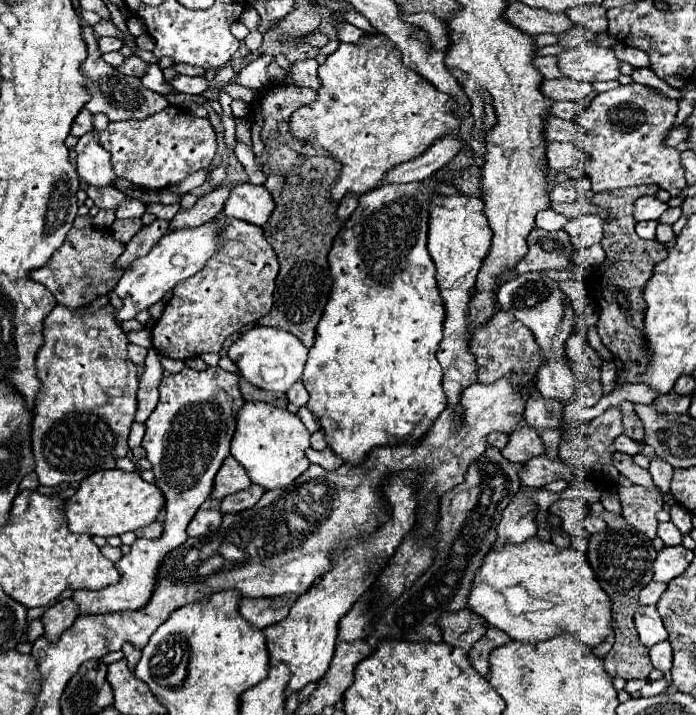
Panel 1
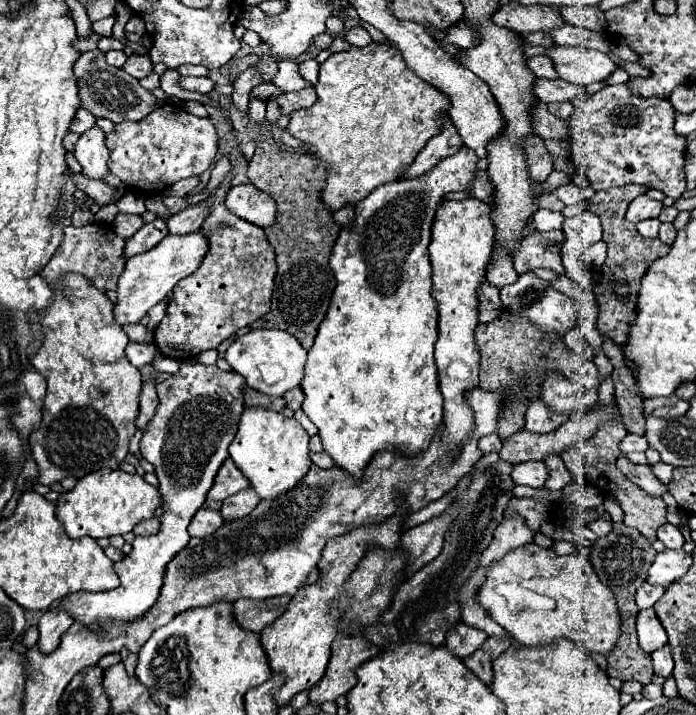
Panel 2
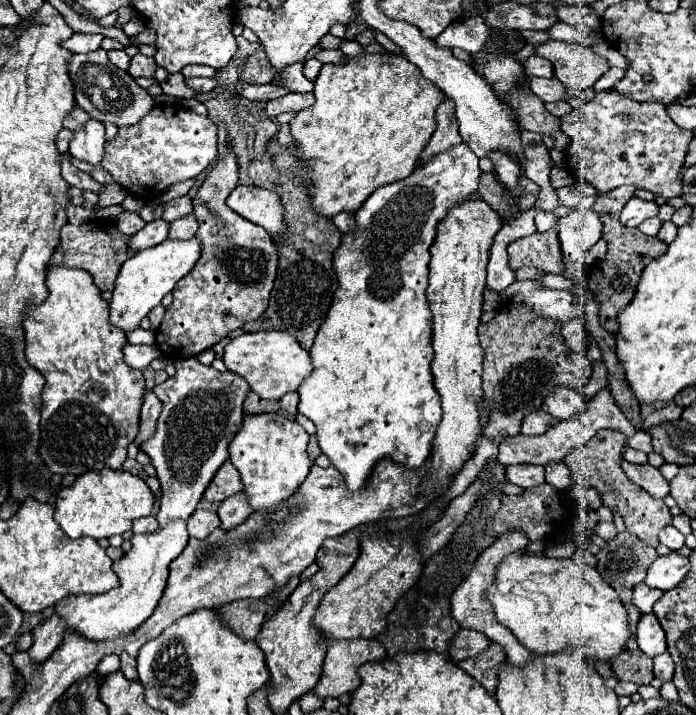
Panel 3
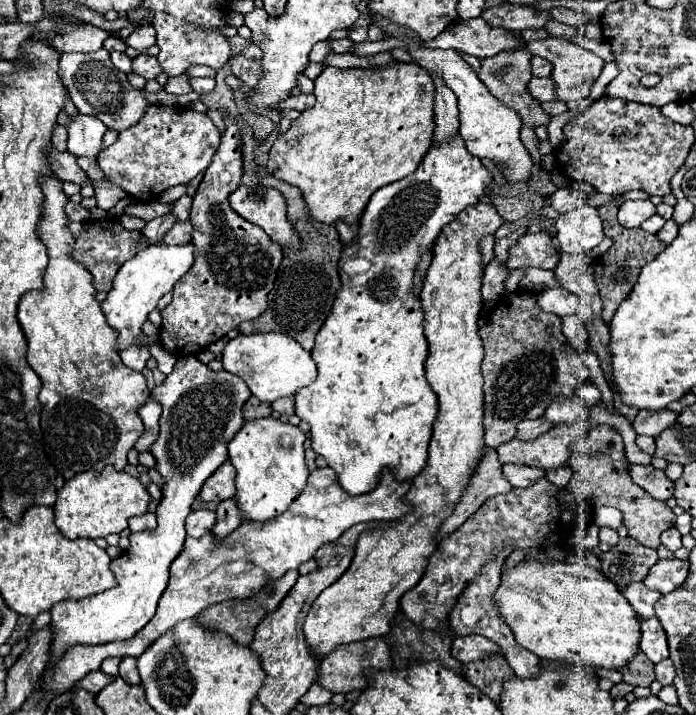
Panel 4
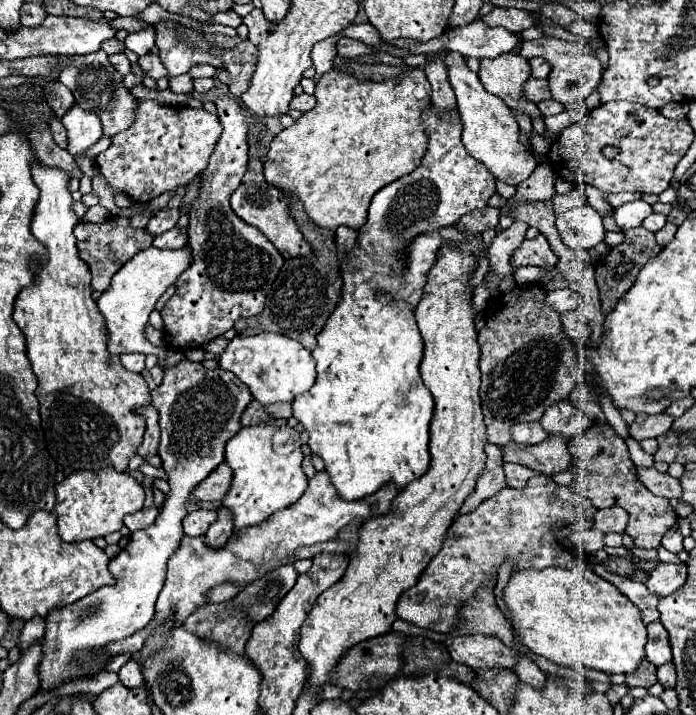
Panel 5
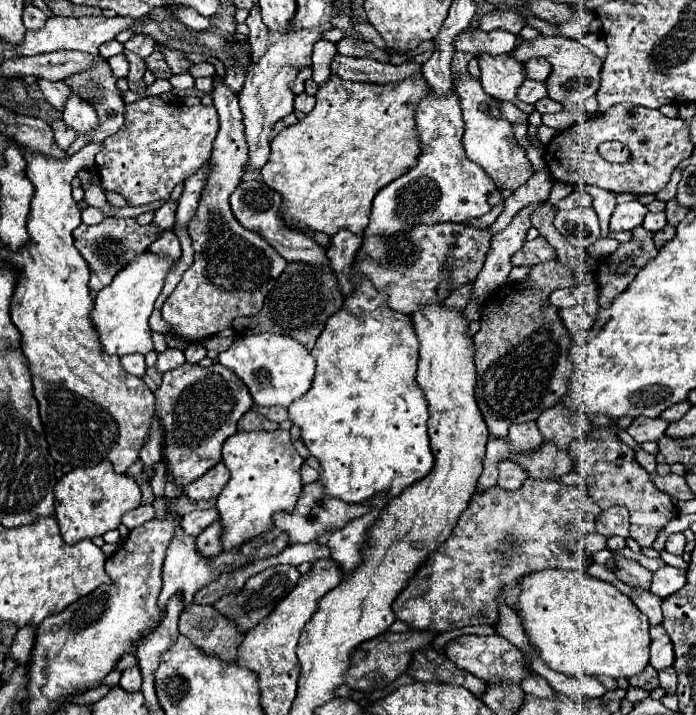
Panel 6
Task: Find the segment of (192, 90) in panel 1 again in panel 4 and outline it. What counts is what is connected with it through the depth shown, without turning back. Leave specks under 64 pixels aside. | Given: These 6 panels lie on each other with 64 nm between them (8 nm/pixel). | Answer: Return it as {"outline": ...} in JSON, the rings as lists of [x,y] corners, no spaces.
{"outline":[[[190,78],[190,86],[198,94],[208,94],[214,90],[216,80],[214,78]]]}

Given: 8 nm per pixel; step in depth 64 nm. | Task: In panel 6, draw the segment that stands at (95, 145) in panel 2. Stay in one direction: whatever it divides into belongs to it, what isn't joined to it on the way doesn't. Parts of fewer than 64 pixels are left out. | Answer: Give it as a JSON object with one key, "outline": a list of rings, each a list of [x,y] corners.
{"outline":[[[72,94],[70,100],[66,102],[62,120],[64,120],[64,124],[68,124],[68,128],[72,128],[76,132],[76,140],[68,148],[68,154],[72,156],[82,146],[88,144],[86,136],[98,128],[98,116],[96,116],[96,110],[88,102],[84,102],[80,96]]]}

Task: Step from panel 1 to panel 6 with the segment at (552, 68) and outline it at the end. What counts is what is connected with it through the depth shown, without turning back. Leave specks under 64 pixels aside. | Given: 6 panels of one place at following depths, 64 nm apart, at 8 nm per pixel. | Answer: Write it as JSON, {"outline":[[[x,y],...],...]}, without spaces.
{"outline":[[[532,58],[524,66],[526,66],[526,76],[532,78],[532,80],[542,80],[544,82],[550,74],[550,64],[544,58]]]}

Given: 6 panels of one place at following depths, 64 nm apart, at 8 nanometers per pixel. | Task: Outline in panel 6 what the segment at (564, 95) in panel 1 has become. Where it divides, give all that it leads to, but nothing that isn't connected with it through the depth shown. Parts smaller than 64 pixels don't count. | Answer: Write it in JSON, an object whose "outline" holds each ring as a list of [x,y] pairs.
{"outline":[[[524,80],[524,84],[518,90],[518,100],[528,102],[528,104],[536,104],[538,100],[542,100],[546,96],[548,96],[546,84],[538,82],[538,80]]]}

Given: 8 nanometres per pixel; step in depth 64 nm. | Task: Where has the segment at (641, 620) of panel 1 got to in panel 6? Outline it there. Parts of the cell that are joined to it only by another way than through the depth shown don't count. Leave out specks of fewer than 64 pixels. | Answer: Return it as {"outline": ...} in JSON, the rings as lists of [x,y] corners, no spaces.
{"outline":[[[660,624],[652,626],[650,638],[652,638],[652,642],[650,642],[650,664],[656,670],[672,666],[674,664],[674,650],[672,650],[672,644],[670,644],[666,630]]]}

